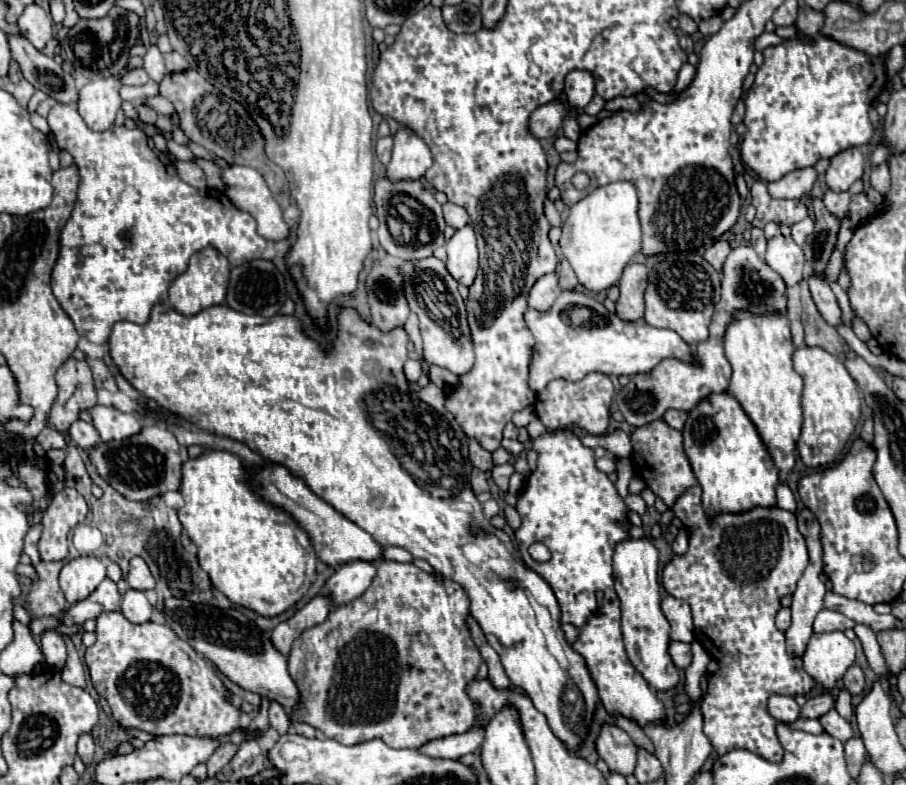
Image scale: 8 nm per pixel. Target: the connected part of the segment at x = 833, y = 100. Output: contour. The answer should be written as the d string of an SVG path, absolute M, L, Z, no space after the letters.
M810 7L800 9L796 25L802 33L814 39L814 45L804 45L798 39L786 39L776 47L764 49L764 65L756 71L756 79L746 95L744 125L748 131L740 143L740 153L742 161L764 181L778 181L790 171L812 167L816 165L818 157L830 159L840 153L840 149L868 143L874 135L874 127L868 119L868 109L886 87L884 59L842 47L838 41L822 37L822 23L824 17L820 11L814 11Z

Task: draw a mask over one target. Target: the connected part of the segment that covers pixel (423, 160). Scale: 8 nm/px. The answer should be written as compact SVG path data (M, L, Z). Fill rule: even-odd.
M400 129L394 137L392 159L386 165L386 177L390 181L416 181L432 165L432 155L420 137L410 129Z

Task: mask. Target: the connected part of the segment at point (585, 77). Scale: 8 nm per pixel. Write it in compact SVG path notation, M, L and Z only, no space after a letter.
M570 71L564 81L564 93L572 107L584 109L594 97L594 77L588 71Z

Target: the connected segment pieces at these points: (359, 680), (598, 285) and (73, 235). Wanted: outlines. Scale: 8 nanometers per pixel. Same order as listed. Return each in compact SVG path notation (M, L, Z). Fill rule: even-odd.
M380 561L376 577L362 597L332 609L324 623L306 629L294 641L288 671L300 691L300 699L288 709L290 721L308 723L342 745L378 737L394 749L418 749L432 739L466 733L474 725L474 705L466 695L466 685L482 665L480 651L466 627L466 617L468 597L454 581L444 579L438 583L434 575L412 563ZM370 609L376 611L376 617L370 615Z
M628 181L594 189L570 207L570 215L562 225L562 255L572 265L578 283L588 291L600 293L618 285L618 279L630 259L640 251L640 219L636 187Z
M62 103L50 109L48 125L58 147L74 157L80 175L76 203L60 235L60 255L52 269L52 291L78 333L90 343L108 343L116 321L146 323L154 305L168 303L168 287L188 269L192 253L210 245L224 253L230 265L244 265L244 261L258 259L266 249L266 239L256 233L256 219L250 213L236 209L222 191L198 191L180 181L168 155L160 153L138 127L130 131L112 125L108 131L96 133L88 129L76 109Z

